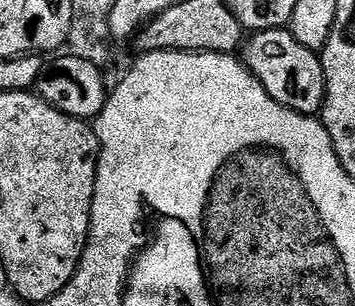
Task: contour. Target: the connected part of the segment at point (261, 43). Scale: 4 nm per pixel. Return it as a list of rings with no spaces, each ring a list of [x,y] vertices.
[[[290,30],[254,32],[241,48],[241,62],[252,77],[261,81],[265,93],[269,93],[273,101],[302,115],[318,116],[322,112],[325,97],[323,60],[316,52],[305,49],[301,41],[291,36]]]

